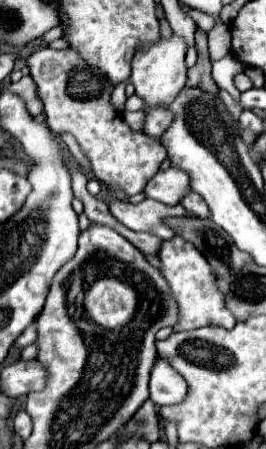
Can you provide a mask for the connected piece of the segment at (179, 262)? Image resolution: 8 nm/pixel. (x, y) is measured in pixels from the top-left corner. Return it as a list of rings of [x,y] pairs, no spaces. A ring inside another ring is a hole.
[[[173,237],[171,241],[163,241],[161,249],[157,253],[161,261],[159,273],[167,281],[175,301],[177,301],[177,317],[179,321],[175,323],[173,331],[191,331],[207,325],[219,325],[225,329],[231,329],[235,325],[233,313],[225,305],[225,295],[217,287],[215,273],[203,253],[189,241],[181,237]]]

